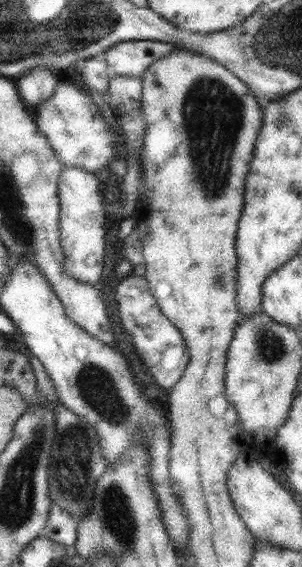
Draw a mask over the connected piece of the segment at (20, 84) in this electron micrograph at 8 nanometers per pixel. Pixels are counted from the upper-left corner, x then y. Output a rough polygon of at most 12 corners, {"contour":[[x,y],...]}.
{"contour":[[38,65],[17,82],[29,111],[54,94],[59,72]]}

